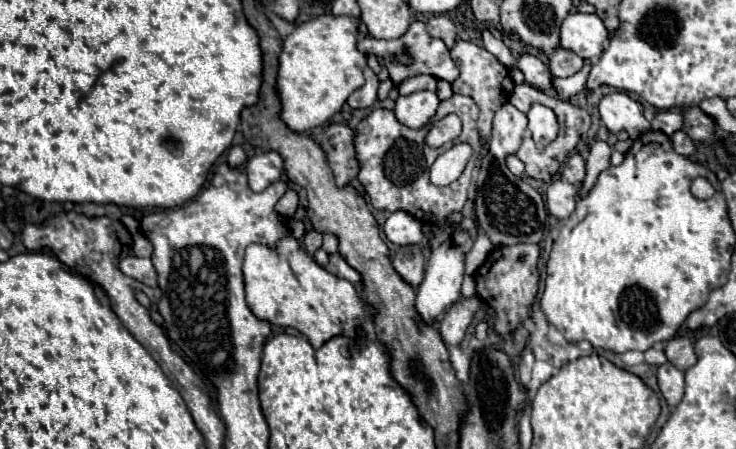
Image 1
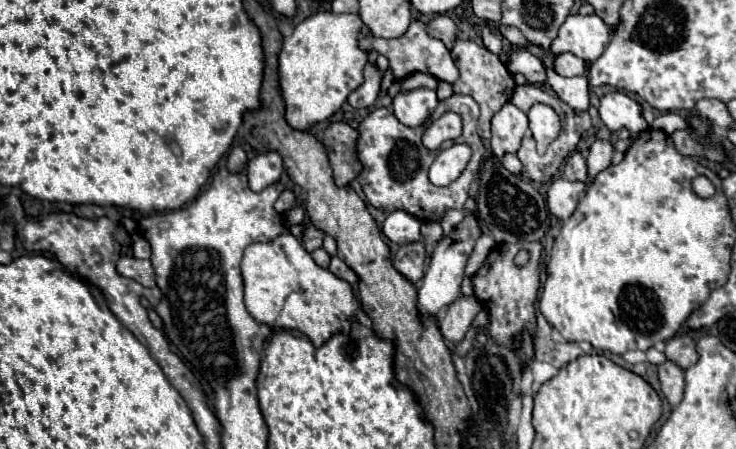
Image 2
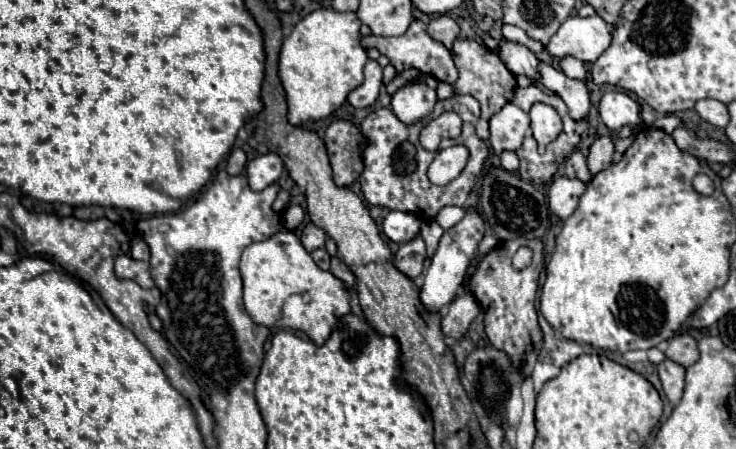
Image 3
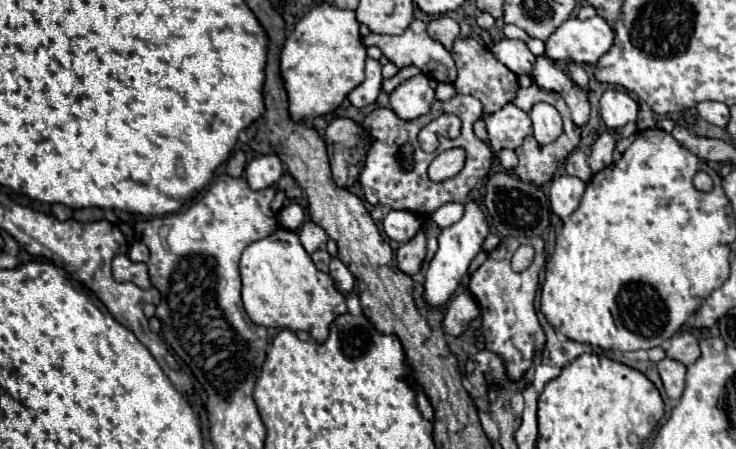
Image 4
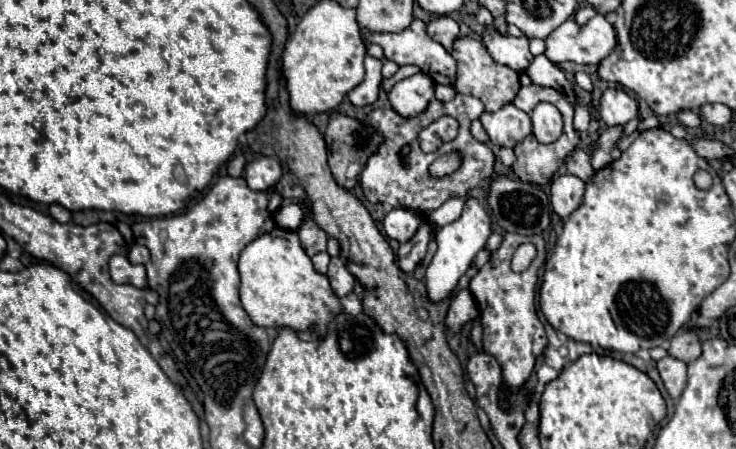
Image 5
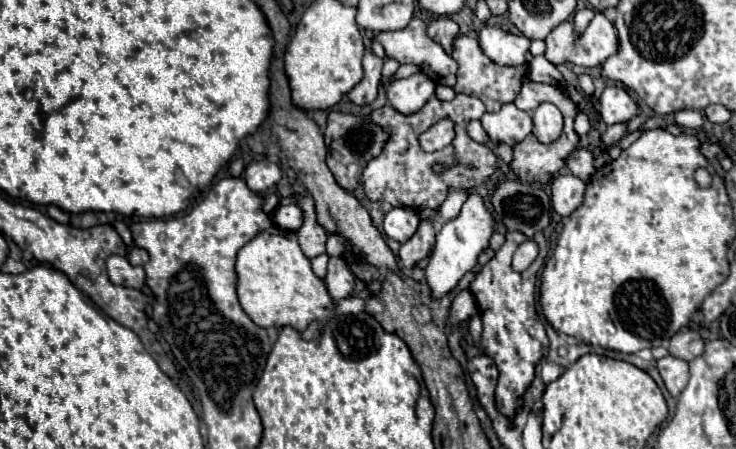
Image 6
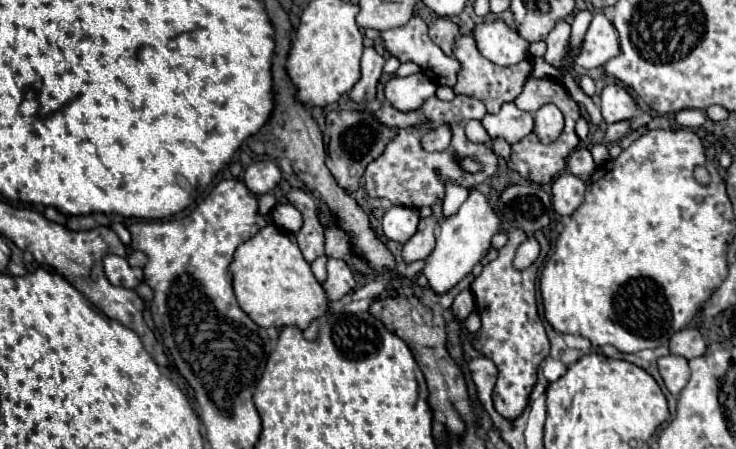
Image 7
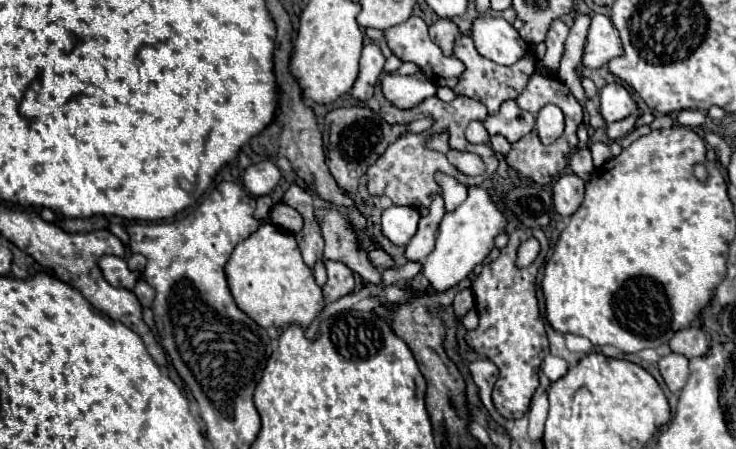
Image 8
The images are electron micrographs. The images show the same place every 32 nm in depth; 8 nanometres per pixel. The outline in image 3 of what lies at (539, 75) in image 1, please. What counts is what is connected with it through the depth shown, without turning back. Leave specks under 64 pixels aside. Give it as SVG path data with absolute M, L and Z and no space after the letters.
M502 40L496 48L496 54L506 64L506 68L514 74L524 74L532 82L538 80L538 58L522 44Z

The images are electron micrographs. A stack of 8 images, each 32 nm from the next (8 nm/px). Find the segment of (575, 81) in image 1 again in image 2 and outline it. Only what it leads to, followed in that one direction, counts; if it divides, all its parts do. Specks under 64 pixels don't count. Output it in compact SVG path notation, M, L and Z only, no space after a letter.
M546 68L544 84L554 90L576 114L588 110L588 72L584 76L567 78L558 75L552 68Z

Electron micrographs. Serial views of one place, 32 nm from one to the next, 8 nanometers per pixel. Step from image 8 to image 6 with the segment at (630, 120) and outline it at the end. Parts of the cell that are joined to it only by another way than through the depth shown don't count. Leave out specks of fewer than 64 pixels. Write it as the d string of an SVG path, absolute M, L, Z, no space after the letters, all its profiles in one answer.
M612 124L612 126L606 128L606 132L604 132L604 136L602 136L602 142L604 142L604 146L608 148L608 146L616 144L624 134L626 134L626 124Z

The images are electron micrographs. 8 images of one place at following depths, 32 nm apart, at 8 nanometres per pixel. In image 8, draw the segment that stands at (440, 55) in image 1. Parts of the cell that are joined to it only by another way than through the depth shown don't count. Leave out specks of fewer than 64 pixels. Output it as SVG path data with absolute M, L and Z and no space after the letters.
M410 16L406 22L396 24L386 30L386 42L390 50L402 60L402 62L414 62L420 66L420 70L436 84L436 86L448 86L454 88L464 72L464 64L458 58L446 58L440 48L430 40L428 36L428 26L420 16Z

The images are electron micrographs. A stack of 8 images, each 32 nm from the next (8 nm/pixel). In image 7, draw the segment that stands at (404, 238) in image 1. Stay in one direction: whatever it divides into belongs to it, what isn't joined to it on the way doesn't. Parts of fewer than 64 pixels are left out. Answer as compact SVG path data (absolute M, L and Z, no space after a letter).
M392 206L382 216L382 230L386 238L398 244L406 244L414 236L414 232L417 232L419 221L418 209Z

